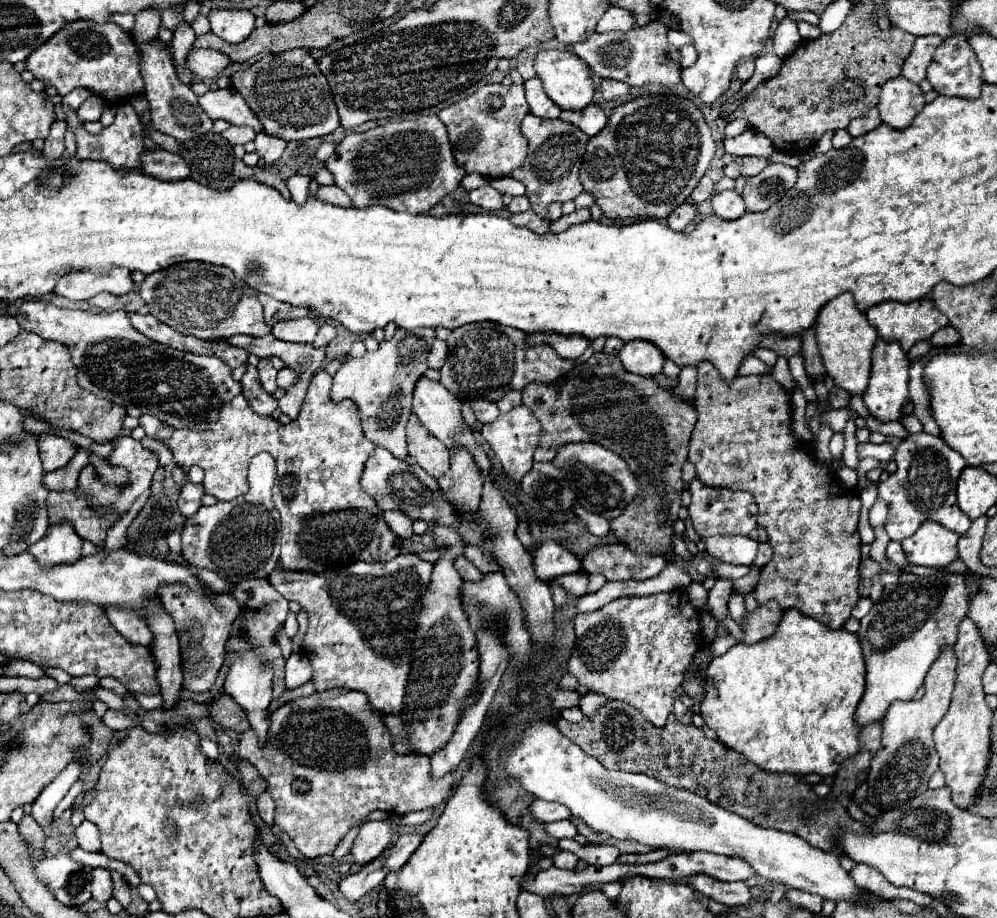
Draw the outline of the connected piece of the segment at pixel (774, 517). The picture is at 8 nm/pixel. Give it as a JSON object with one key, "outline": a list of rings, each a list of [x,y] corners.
{"outline":[[[700,363],[694,409],[698,413],[698,423],[692,431],[688,461],[696,467],[698,479],[708,487],[752,493],[758,505],[758,525],[766,529],[768,543],[774,549],[772,561],[760,569],[760,581],[754,589],[756,601],[764,605],[774,599],[784,609],[798,609],[802,615],[822,621],[828,629],[842,629],[852,607],[860,599],[858,565],[862,561],[862,539],[858,533],[858,519],[862,501],[858,491],[846,491],[826,465],[818,465],[808,445],[792,435],[792,405],[788,393],[770,373],[736,377],[734,383],[728,383],[720,377],[716,367]]]}

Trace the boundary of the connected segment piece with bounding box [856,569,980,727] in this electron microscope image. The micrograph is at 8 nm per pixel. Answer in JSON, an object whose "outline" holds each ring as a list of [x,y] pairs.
{"outline":[[[944,569],[938,571],[938,587],[934,575],[922,577],[920,585],[920,577],[912,573],[902,573],[896,585],[884,587],[882,597],[860,621],[858,631],[868,667],[866,693],[856,711],[856,723],[860,727],[868,725],[868,721],[882,719],[892,701],[908,701],[914,697],[940,649],[956,643],[958,623],[966,617],[970,599],[978,591],[980,585],[968,571],[952,573]]]}

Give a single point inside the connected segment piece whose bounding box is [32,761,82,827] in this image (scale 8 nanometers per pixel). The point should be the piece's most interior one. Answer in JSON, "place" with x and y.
{"place":[42,809]}

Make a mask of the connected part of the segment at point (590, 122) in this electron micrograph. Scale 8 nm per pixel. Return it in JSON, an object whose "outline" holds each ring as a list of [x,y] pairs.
{"outline":[[[596,103],[590,105],[590,109],[582,109],[582,113],[566,113],[566,111],[562,111],[560,119],[576,125],[576,127],[582,129],[588,137],[596,135],[596,133],[602,131],[604,125],[606,125],[606,115],[604,115],[604,111],[602,111]]]}

